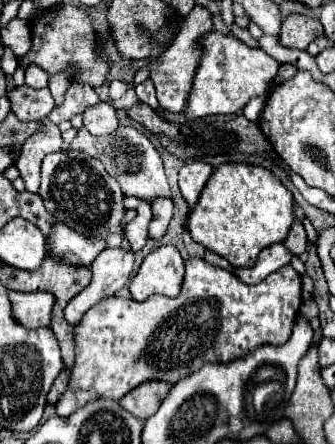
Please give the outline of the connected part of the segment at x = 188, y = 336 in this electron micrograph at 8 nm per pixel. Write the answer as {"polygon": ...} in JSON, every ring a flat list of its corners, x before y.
{"polygon":[[195,257,185,261,185,281,175,299,151,295,141,303,121,297,99,301,75,327,75,363,69,385,55,403,57,413,61,417,71,415,79,407,85,407,89,401,97,401,101,397,117,401,137,385,153,379,175,385,187,375,199,371,205,363,229,363,245,357,261,345,283,345,291,335,293,321,297,319,301,307,303,289,299,279,301,277,295,273,295,269,285,265,267,275,267,279,263,279,259,285,247,285,241,283,233,273]]}

